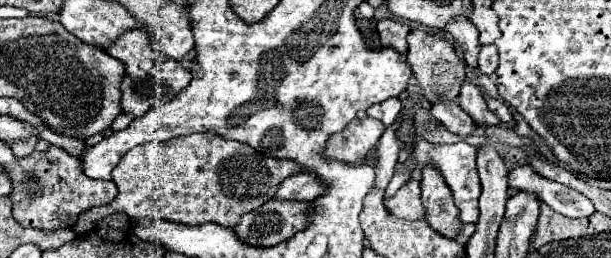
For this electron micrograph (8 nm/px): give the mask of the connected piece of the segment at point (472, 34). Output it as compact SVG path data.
M454 18L450 26L446 26L446 32L450 32L452 38L458 40L464 60L470 68L478 68L478 52L480 52L480 42L478 42L478 30L468 18Z

